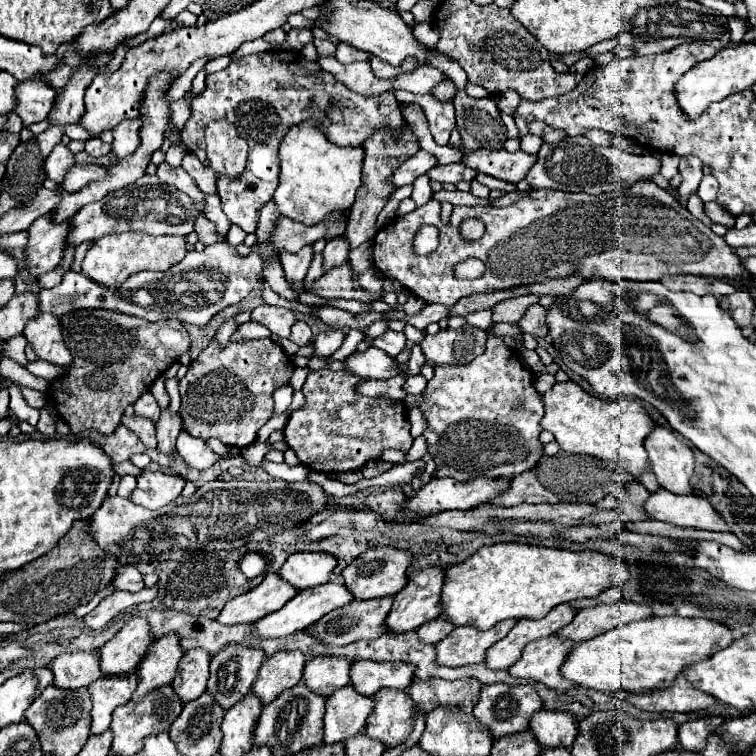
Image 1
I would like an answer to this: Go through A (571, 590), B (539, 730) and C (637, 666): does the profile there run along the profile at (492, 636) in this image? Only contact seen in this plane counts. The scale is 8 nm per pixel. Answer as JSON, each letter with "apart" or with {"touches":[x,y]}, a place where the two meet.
{"A":{"touches":[488,628]},"B":"apart","C":"apart"}

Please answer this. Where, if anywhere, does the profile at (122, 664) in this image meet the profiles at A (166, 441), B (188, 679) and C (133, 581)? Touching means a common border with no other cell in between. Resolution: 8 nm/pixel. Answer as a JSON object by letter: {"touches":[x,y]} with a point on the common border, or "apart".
{"A":"apart","B":"apart","C":"apart"}

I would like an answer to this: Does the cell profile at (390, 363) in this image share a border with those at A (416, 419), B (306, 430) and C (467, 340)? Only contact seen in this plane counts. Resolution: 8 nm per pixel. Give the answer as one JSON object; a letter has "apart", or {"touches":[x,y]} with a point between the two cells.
{"A":"apart","B":{"touches":[354,374]},"C":"apart"}

